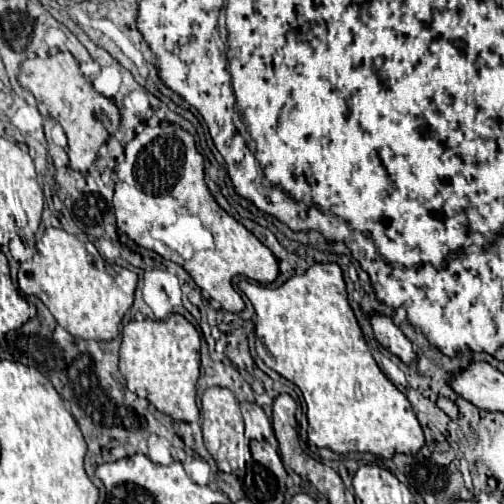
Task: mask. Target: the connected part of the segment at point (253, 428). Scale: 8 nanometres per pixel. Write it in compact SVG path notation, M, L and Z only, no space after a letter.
M243 402L241 404L241 414L245 424L245 436L251 440L269 440L275 444L275 434L273 426L267 414L263 412L261 406L255 402Z

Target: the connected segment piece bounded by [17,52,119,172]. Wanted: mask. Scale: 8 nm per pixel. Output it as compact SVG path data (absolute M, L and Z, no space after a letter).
M57 52L47 58L29 58L19 66L17 80L27 88L37 102L45 104L49 114L63 126L69 140L71 168L87 172L93 164L99 146L111 136L111 130L119 126L119 110L111 98L99 94L91 80L81 74L77 60L71 52Z

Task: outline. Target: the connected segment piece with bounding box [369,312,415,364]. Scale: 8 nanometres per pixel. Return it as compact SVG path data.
M371 312L369 318L371 318L371 328L375 332L377 342L383 348L387 348L389 352L393 352L395 356L399 356L403 362L413 364L415 362L415 352L413 352L411 342L401 332L401 328L395 326L389 316L379 314L379 312Z

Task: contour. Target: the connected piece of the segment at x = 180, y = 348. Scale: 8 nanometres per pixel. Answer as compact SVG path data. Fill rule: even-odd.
M171 314L169 320L143 320L143 322L131 320L123 328L119 370L127 380L127 388L139 398L147 398L159 412L169 414L171 418L181 420L181 422L197 422L200 418L200 411L195 402L197 398L195 384L200 374L200 346L200 333L181 314Z

